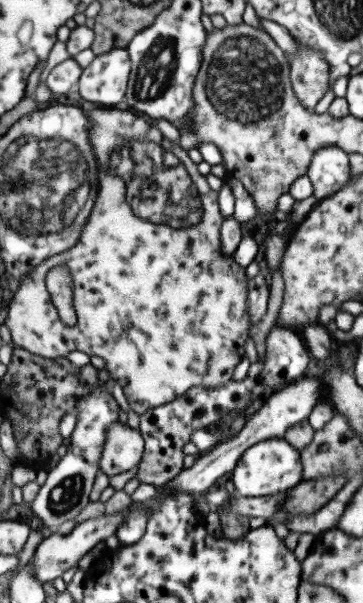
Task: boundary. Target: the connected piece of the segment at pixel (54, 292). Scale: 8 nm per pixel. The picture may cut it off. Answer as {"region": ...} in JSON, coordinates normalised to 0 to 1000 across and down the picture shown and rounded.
{"region":[[[154,441],[132,449],[127,478],[143,502],[160,512],[165,529],[190,541],[209,532],[209,517],[201,511],[201,471],[187,441]]]}

